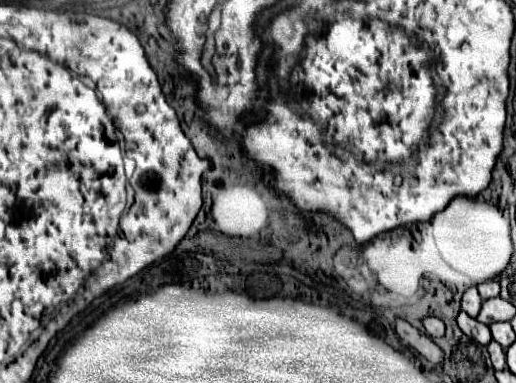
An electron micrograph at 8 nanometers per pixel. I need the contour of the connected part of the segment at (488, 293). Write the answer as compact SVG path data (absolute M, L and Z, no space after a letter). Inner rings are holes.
M497 280L483 282L483 284L479 284L479 286L477 286L477 290L479 290L479 294L481 294L481 298L483 298L483 300L493 298L493 296L499 296L499 282L497 282Z

